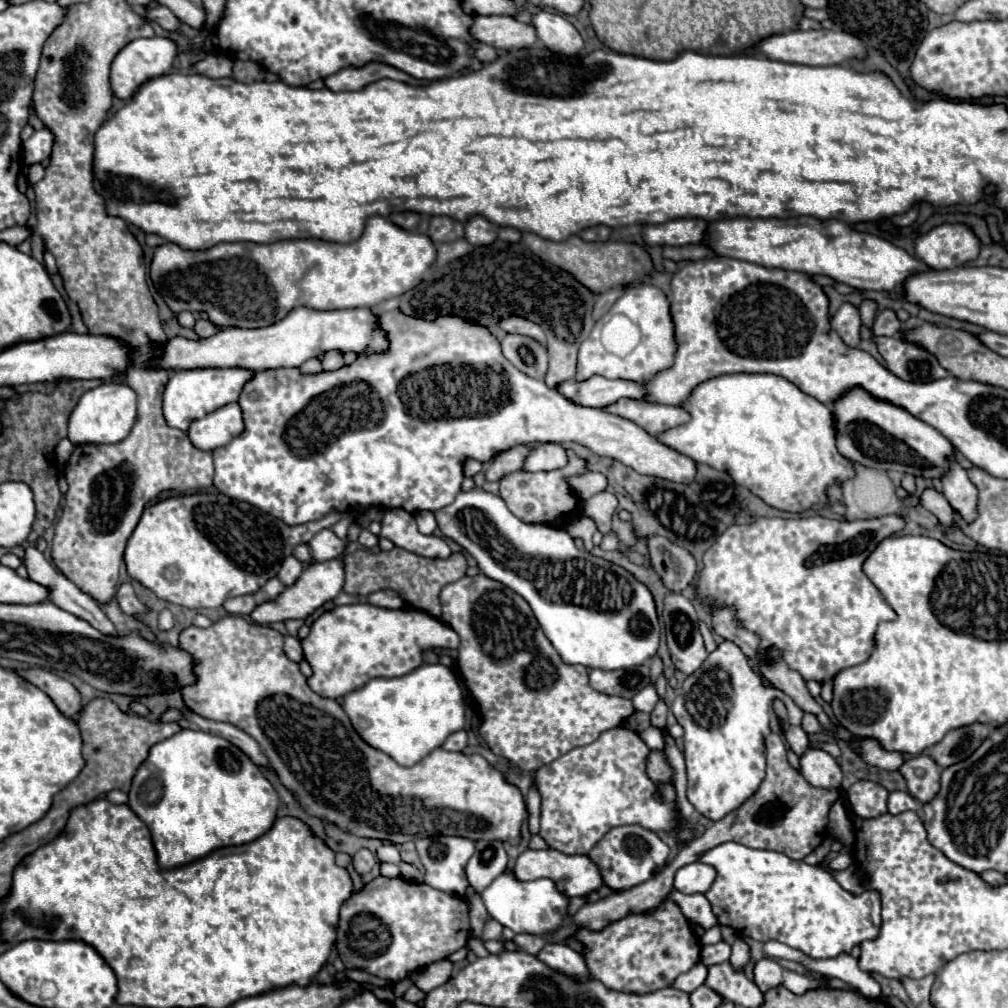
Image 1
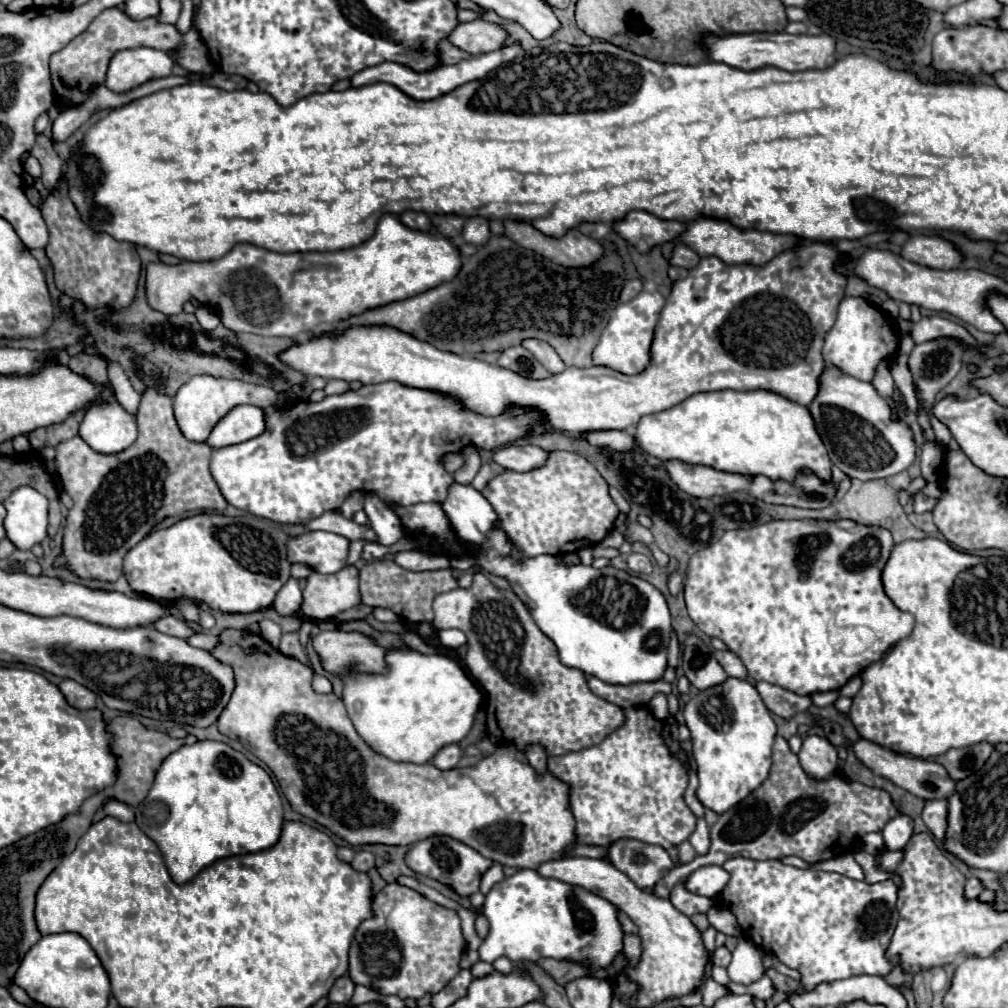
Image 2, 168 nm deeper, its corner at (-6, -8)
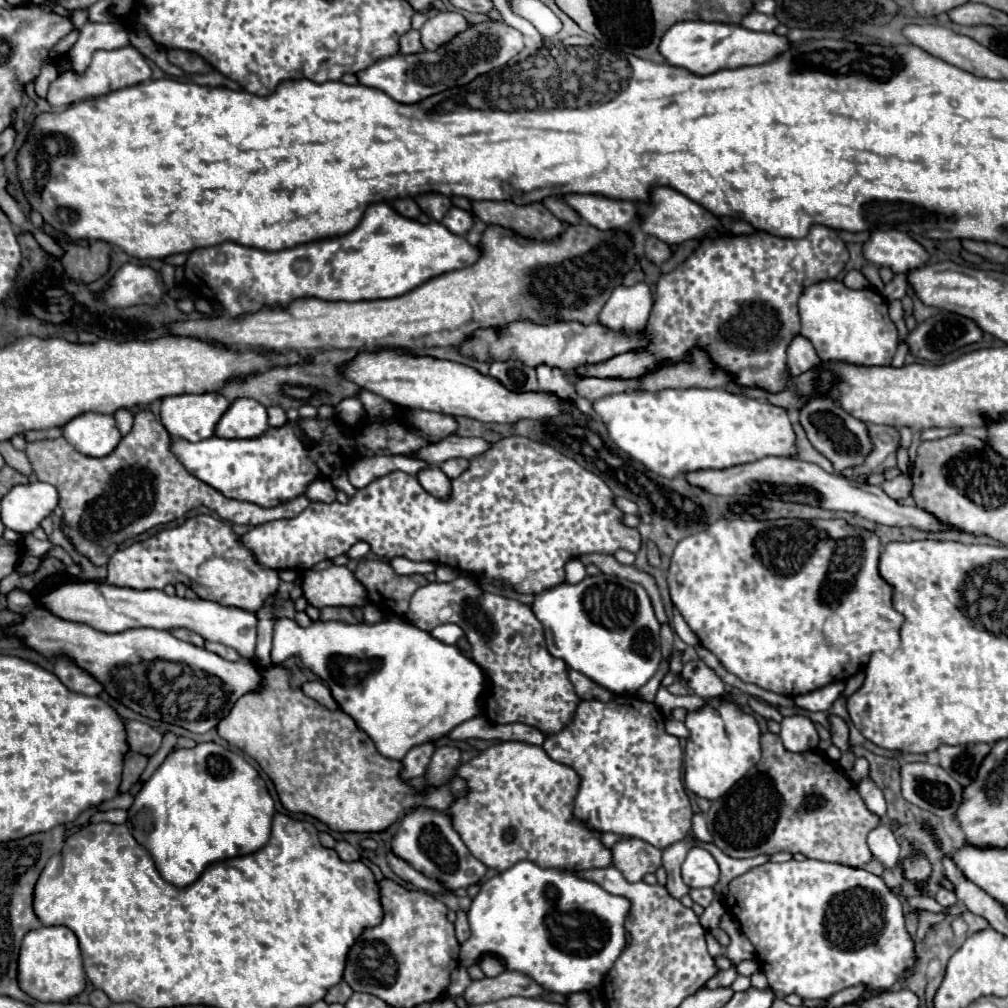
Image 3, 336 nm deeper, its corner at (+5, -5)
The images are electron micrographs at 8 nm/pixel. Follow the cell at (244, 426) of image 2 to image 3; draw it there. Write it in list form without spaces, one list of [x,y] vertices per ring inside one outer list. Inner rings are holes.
[[[236,399],[224,417],[220,417],[220,425],[216,425],[216,437],[224,439],[248,439],[258,437],[268,427],[266,407],[252,399]]]

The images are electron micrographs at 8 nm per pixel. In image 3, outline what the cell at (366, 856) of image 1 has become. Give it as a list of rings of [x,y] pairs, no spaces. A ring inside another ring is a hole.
[[[338,841],[334,849],[336,849],[336,853],[338,853],[338,857],[340,857],[342,861],[358,861],[358,859],[360,859],[358,849],[352,847],[352,845],[346,843],[346,841]]]

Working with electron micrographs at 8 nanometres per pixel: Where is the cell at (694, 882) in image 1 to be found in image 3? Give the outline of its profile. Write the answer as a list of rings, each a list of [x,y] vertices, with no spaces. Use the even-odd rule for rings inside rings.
[[[692,847],[682,863],[682,879],[688,887],[714,887],[720,879],[720,869],[714,857],[700,847]]]

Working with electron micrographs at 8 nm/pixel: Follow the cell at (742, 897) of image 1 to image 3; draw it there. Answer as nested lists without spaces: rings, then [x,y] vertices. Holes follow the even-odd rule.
[[[792,859],[786,863],[768,861],[730,883],[724,907],[754,945],[760,971],[768,977],[770,987],[784,995],[796,993],[804,999],[826,999],[858,983],[886,991],[898,981],[904,969],[914,963],[914,941],[904,927],[900,897],[886,887],[882,877],[862,869],[816,859]]]

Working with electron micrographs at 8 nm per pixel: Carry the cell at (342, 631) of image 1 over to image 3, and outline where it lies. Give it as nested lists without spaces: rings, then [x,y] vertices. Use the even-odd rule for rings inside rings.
[[[444,623],[432,631],[432,637],[436,637],[438,641],[444,641],[446,645],[456,645],[456,641],[462,637],[462,629],[458,625]]]

